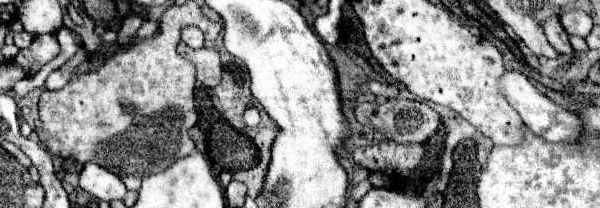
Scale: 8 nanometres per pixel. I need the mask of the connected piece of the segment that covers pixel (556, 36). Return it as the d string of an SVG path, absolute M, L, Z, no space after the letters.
M552 17L552 19L548 19L548 21L544 23L544 33L546 33L548 43L550 43L558 53L574 53L570 41L568 41L568 35L566 35L566 31L562 29L558 17Z

